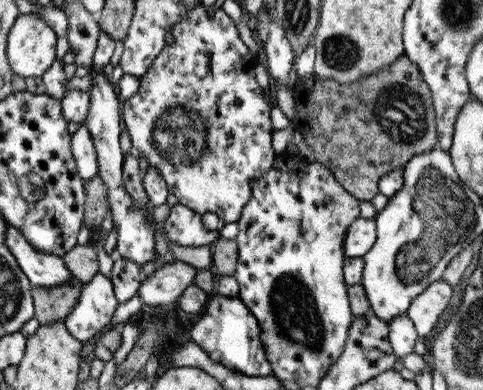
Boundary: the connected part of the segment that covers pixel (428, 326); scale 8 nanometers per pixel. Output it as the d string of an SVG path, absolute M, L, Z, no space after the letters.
M441 279L430 284L411 302L407 315L421 339L430 334L436 322L440 320L442 312L452 300L452 291L453 287Z

